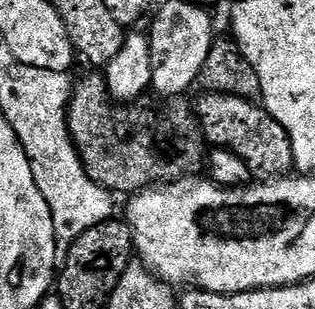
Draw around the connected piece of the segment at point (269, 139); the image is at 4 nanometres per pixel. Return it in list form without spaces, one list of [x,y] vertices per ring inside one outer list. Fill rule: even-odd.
[[[208,91],[208,96],[194,105],[193,111],[203,127],[203,136],[208,145],[228,148],[245,166],[249,166],[252,177],[259,182],[278,180],[295,168],[293,146],[287,131],[278,124],[266,108],[258,103],[231,96],[228,92]]]

